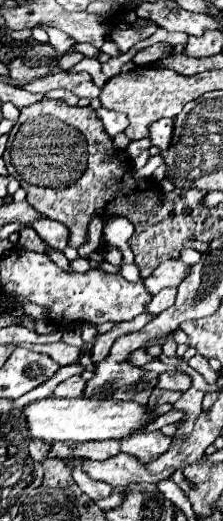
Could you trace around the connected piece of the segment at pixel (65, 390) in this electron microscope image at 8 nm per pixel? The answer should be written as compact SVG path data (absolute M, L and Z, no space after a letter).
M71 377L63 383L59 383L55 387L55 397L81 397L83 395L83 385L85 385L85 379L83 377Z

